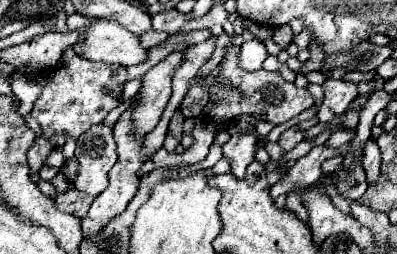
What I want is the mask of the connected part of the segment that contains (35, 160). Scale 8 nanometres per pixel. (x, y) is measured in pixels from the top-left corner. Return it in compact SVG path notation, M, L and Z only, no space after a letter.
M38 136L32 144L32 148L28 150L28 162L30 162L32 174L36 174L40 170L40 166L44 164L44 160L48 158L50 152L52 152L52 144L44 136Z

